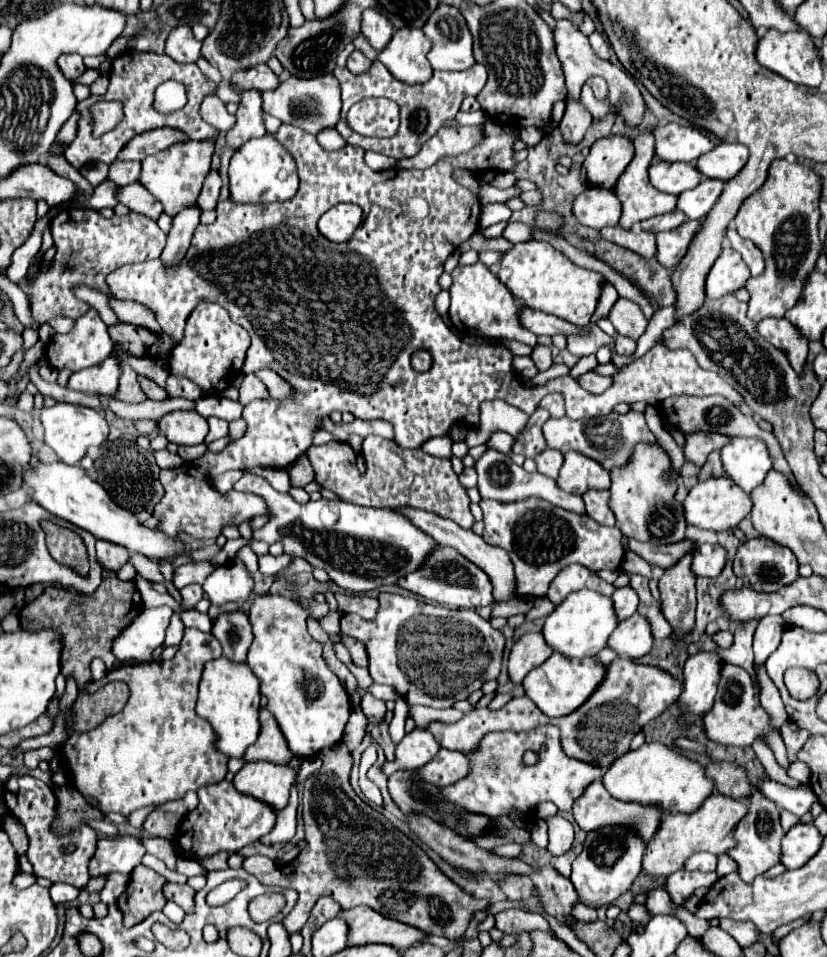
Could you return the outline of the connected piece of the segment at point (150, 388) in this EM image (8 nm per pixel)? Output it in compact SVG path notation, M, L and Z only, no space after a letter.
M143 376L139 378L139 384L141 384L141 388L145 388L145 394L151 398L151 400L165 400L165 396L167 396L167 392L165 390L161 390L157 384L153 384L151 380L145 380Z

